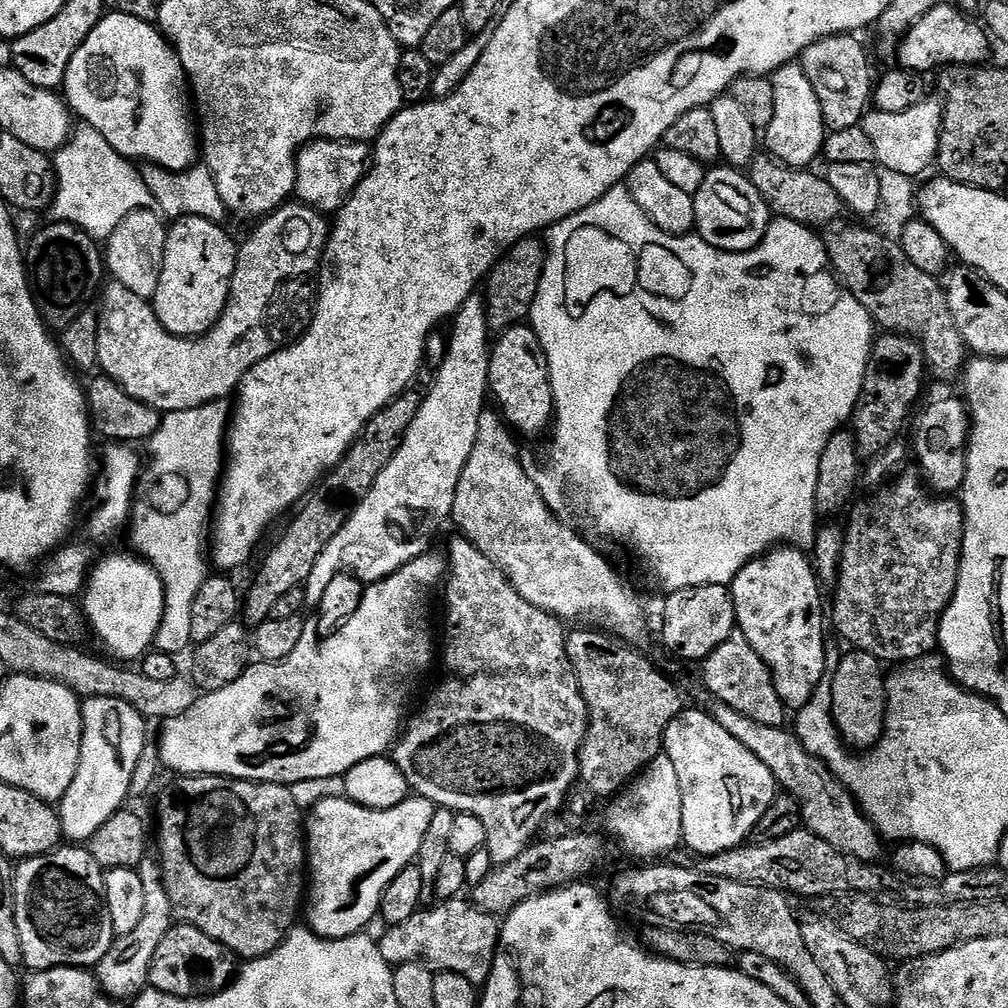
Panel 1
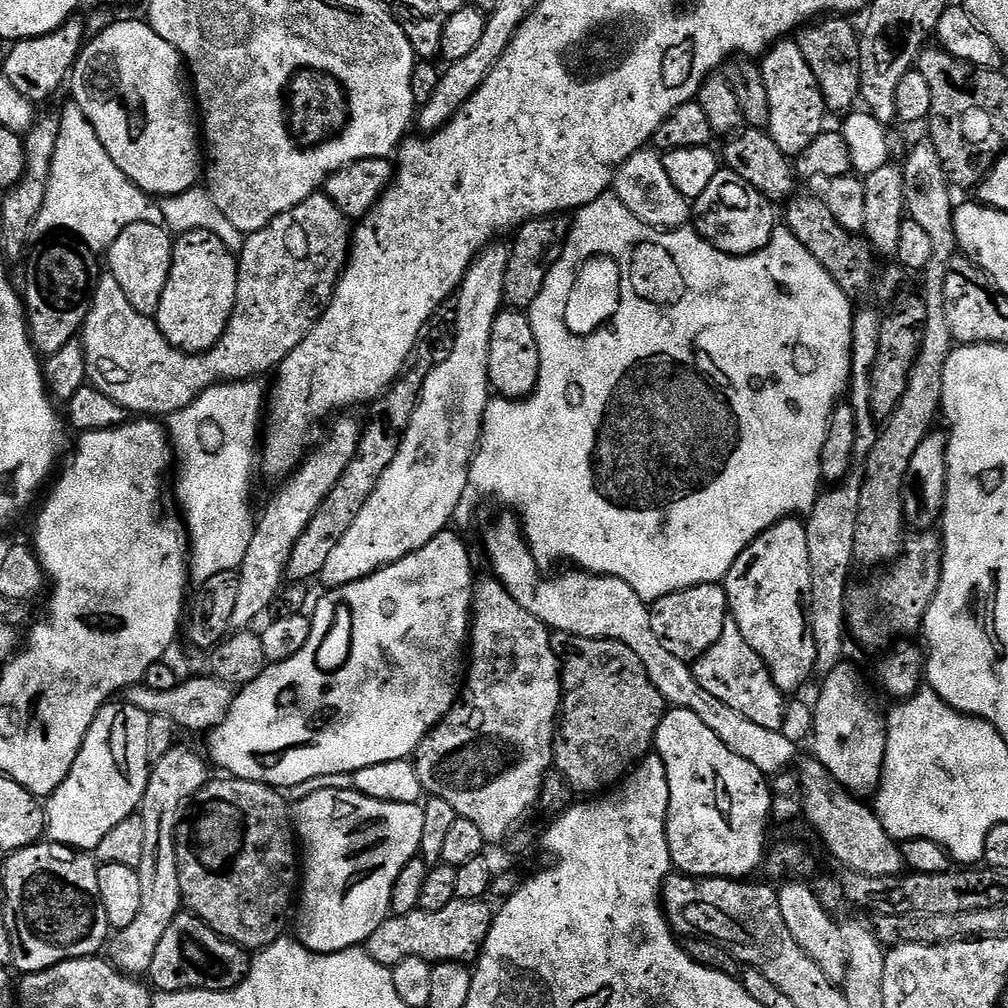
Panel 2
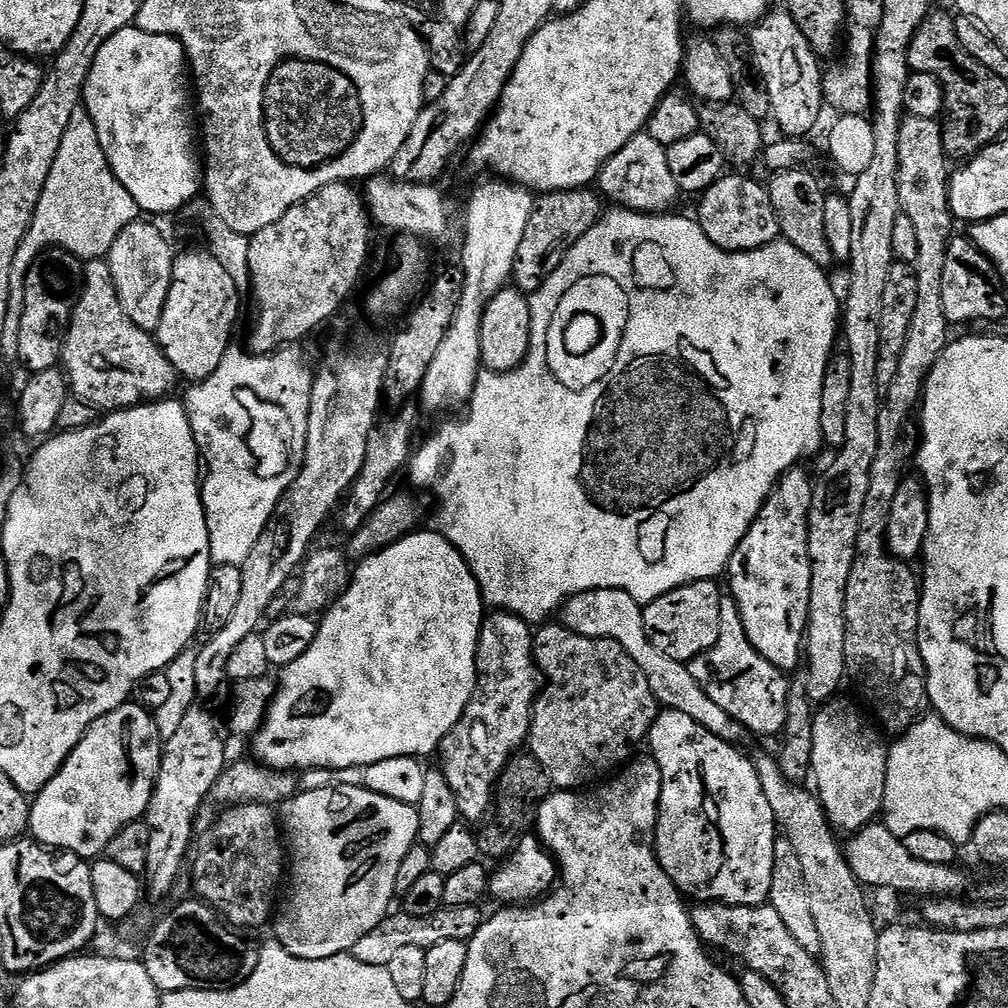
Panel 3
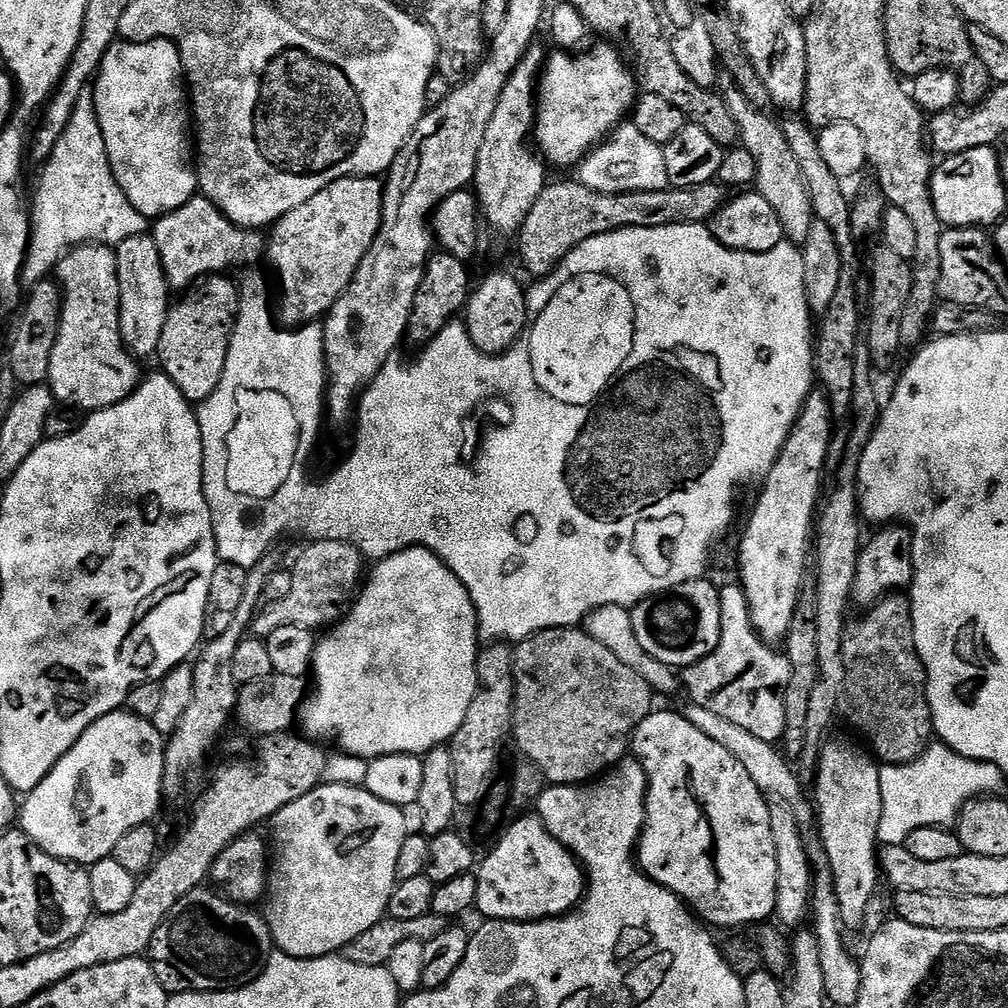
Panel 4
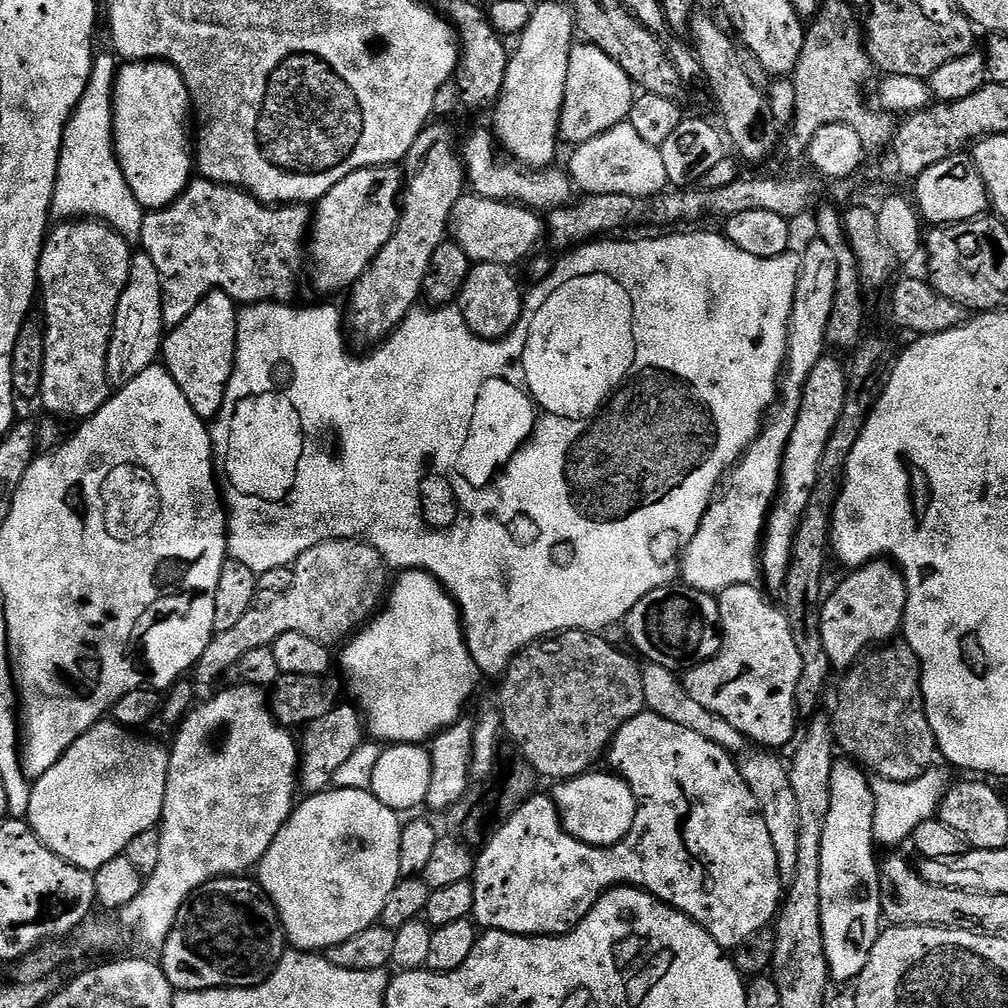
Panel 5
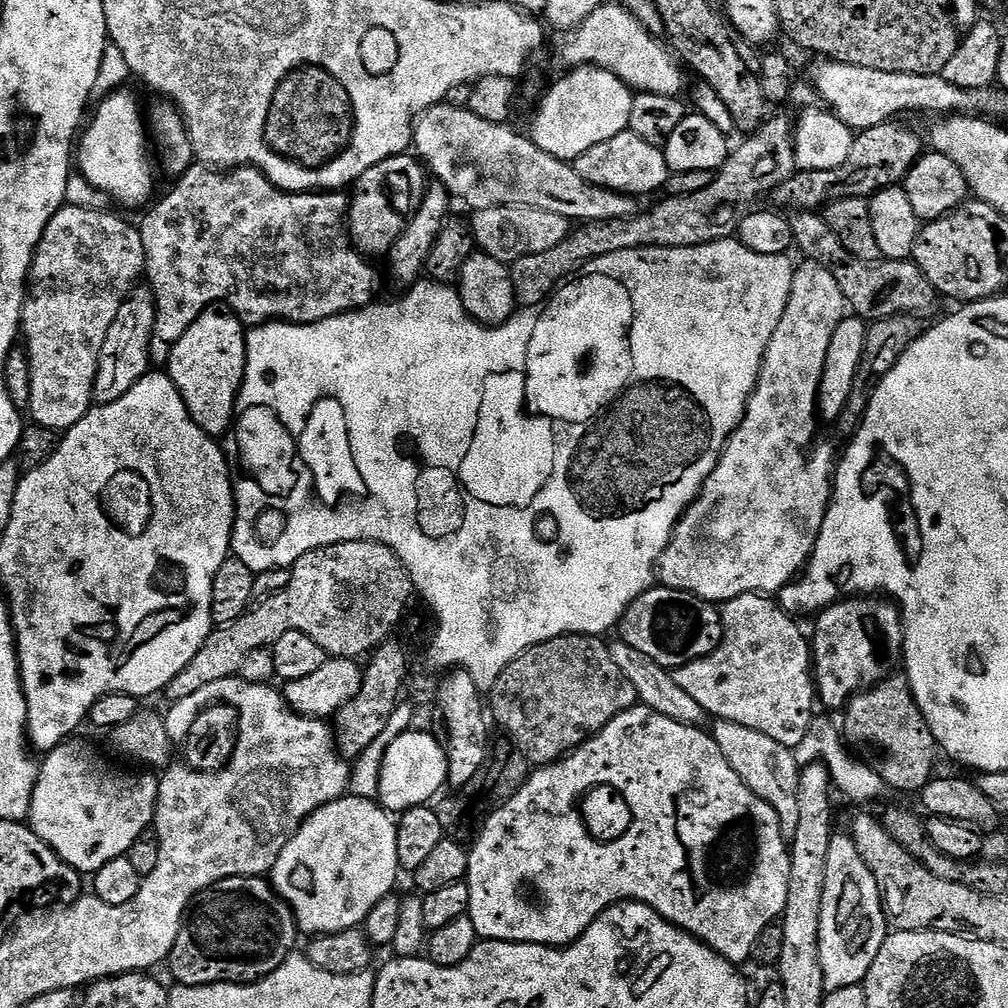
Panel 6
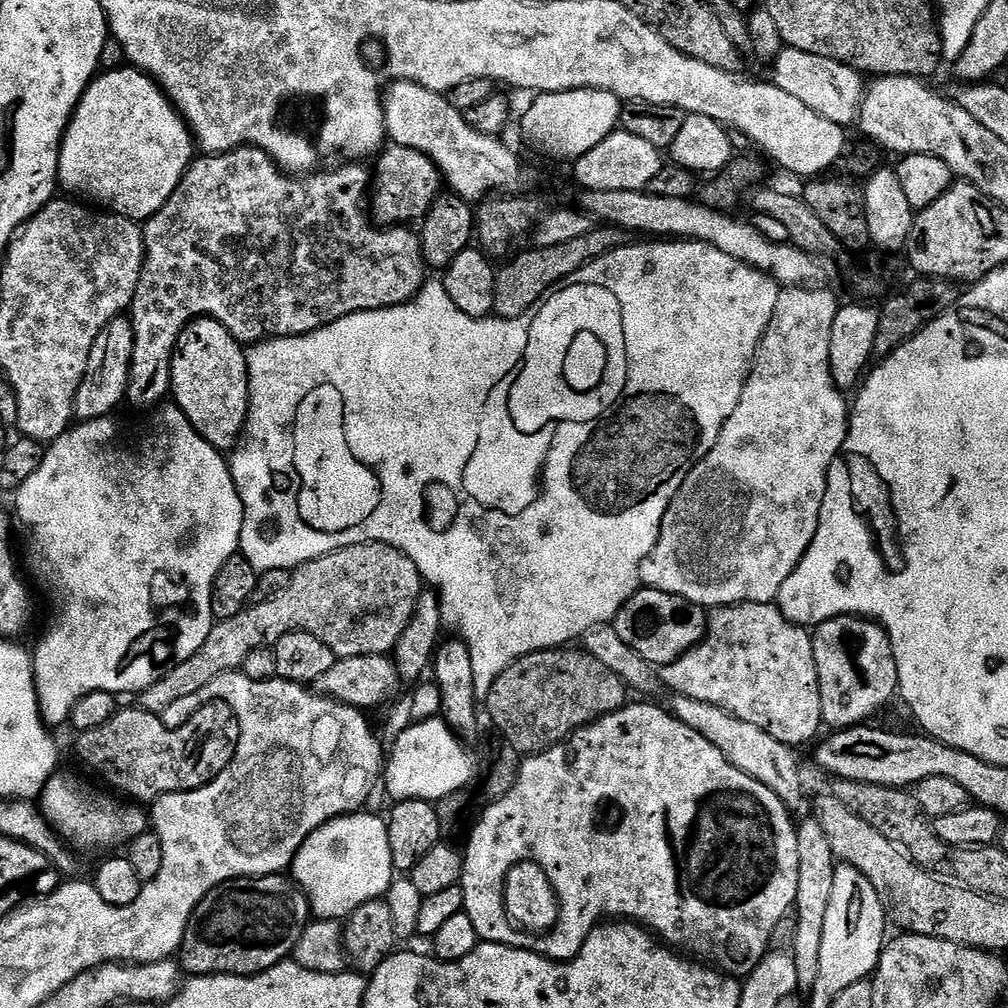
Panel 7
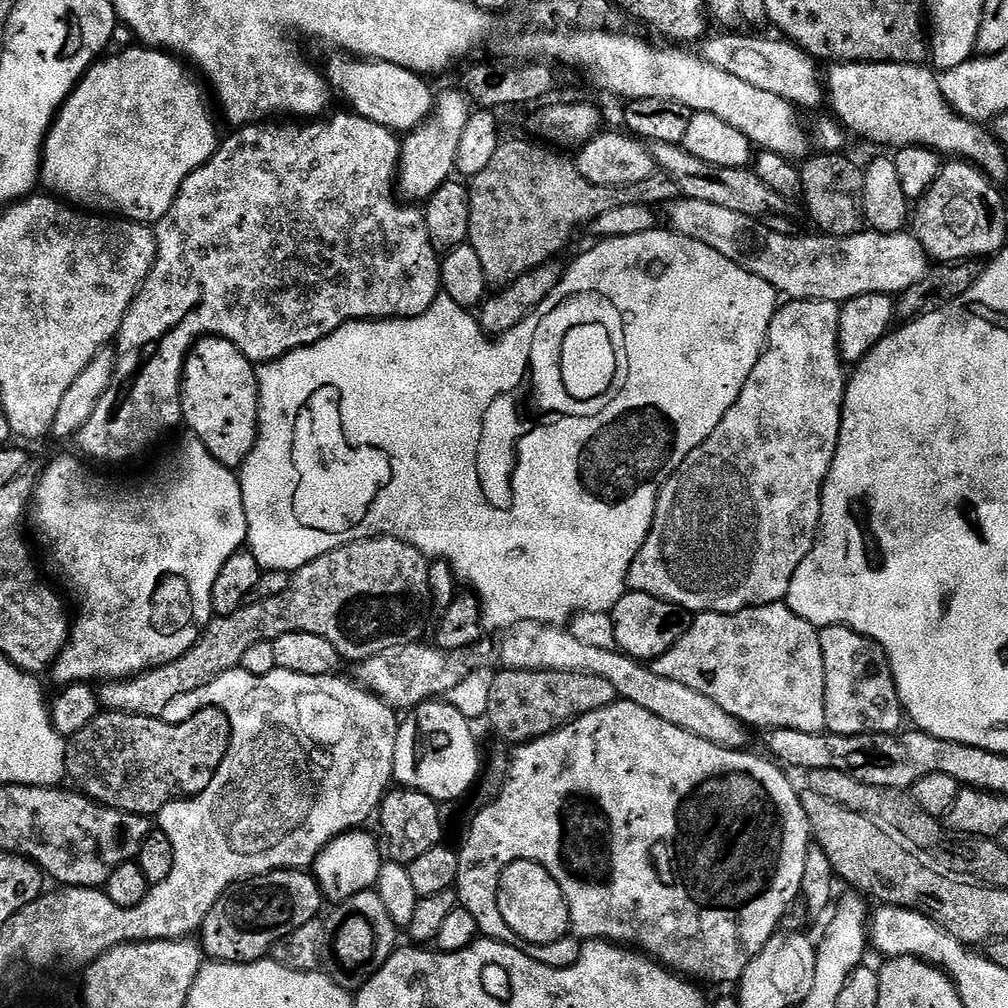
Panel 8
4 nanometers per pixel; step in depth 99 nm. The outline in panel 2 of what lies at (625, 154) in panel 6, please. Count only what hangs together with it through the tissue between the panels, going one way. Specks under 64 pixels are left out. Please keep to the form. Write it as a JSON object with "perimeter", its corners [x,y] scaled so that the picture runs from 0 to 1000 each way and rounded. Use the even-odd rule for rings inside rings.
{"perimeter":[[[636,149],[630,151],[611,171],[609,180],[609,192],[633,216],[638,222],[646,226],[658,226],[670,228],[680,225],[684,221],[687,212],[687,202],[678,194],[673,192],[669,181],[661,173],[661,165],[656,152],[651,149]]]}

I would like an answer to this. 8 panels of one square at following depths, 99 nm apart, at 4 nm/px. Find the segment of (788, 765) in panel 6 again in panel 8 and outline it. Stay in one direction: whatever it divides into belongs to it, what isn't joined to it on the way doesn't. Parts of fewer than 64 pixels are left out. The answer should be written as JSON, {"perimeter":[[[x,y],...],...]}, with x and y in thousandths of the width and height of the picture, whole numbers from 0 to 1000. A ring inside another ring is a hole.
{"perimeter":[[[529,615],[512,619],[497,631],[500,632],[492,643],[497,664],[589,669],[608,679],[614,693],[629,696],[629,700],[637,700],[637,704],[645,704],[645,708],[653,708],[657,716],[665,716],[665,720],[673,720],[673,724],[700,732],[700,736],[708,736],[708,740],[731,744],[743,741],[743,723],[732,712],[728,712],[728,708],[720,708],[720,704],[716,704],[708,692],[700,692],[700,688],[692,688],[692,685],[685,685],[685,681],[677,681],[677,677],[653,673],[653,669],[649,669],[642,658],[629,655],[614,645],[592,645],[589,641],[580,641],[569,633],[563,622],[535,619]]]}

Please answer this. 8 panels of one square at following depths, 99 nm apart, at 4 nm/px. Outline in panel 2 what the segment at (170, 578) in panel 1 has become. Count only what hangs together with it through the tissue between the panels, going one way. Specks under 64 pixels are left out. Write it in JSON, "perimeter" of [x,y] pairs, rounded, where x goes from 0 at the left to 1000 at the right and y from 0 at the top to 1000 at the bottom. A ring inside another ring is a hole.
{"perimeter":[[[254,377],[214,381],[165,417],[165,428],[173,445],[175,496],[183,507],[181,520],[188,537],[188,575],[194,581],[204,577],[204,573],[212,573],[212,569],[237,565],[240,554],[244,554],[250,527],[254,525],[252,508],[250,512],[250,467],[256,464],[256,434],[264,409],[264,385],[258,381],[261,380]]]}

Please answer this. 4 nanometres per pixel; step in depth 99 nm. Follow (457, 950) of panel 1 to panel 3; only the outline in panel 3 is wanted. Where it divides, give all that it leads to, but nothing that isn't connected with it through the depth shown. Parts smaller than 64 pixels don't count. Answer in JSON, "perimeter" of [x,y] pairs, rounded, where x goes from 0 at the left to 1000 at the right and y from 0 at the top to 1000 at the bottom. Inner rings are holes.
{"perimeter":[[[450,899],[449,901],[436,901],[431,907],[423,907],[423,911],[404,909],[400,904],[381,910],[367,927],[359,927],[355,935],[351,935],[348,947],[355,954],[363,954],[363,958],[379,958],[384,960],[391,950],[391,945],[403,938],[419,938],[422,942],[435,938],[435,935],[463,935],[470,931],[470,927],[480,916],[481,906],[476,906],[473,899]]]}

